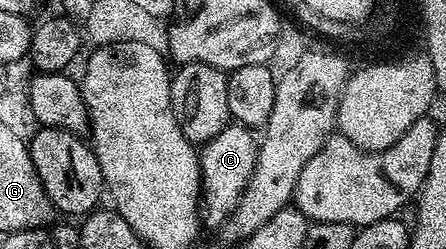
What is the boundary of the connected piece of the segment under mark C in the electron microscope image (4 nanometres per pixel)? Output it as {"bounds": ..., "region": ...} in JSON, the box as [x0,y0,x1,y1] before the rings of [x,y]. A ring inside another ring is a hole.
{"bounds":[200,123,258,231],"region":[[[229,123],[214,139],[203,142],[200,154],[200,180],[202,182],[202,221],[212,231],[220,226],[234,211],[242,191],[250,183],[256,170],[258,137],[253,130]]]}

